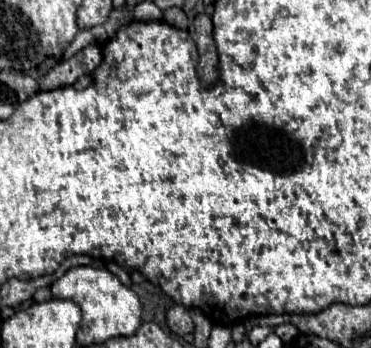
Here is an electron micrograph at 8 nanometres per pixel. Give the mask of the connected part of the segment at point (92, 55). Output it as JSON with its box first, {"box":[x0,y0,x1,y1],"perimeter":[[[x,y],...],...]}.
{"box":[40,45,102,91],"perimeter":[[[88,45],[70,59],[62,59],[56,67],[52,67],[44,77],[40,77],[40,89],[52,91],[58,87],[74,85],[82,75],[92,73],[102,63],[102,47]]]}

